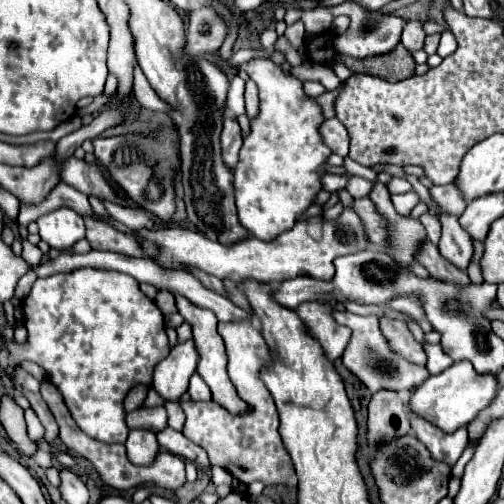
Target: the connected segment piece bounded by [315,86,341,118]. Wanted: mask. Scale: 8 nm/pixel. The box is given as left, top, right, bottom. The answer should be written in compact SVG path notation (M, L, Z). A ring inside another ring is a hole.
M341 86L337 90L333 90L333 92L327 92L325 96L317 96L315 98L315 102L321 106L321 112L323 112L325 118L333 118L335 116L335 112L333 112L333 100L337 98L339 90L341 90Z

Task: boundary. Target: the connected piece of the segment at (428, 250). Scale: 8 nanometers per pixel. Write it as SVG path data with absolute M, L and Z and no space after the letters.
M429 240L425 242L425 246L421 248L421 254L417 258L427 268L427 272L429 272L431 278L441 278L441 282L457 282L457 286L469 286L469 276L463 274L461 270L457 270L455 266L451 266L439 254L437 246L431 244Z

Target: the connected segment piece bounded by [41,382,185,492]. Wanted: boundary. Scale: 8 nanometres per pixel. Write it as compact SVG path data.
M43 382L41 396L47 402L49 410L53 412L53 416L59 424L59 440L67 446L69 454L81 456L83 460L87 460L107 486L111 486L115 490L135 490L135 488L143 488L143 486L155 486L161 490L177 492L185 484L185 462L179 456L175 456L167 450L161 450L161 452L157 452L157 458L149 466L135 466L133 462L129 462L123 444L103 444L103 442L89 438L81 430L77 430L77 424L73 422L67 406L61 402L61 394L55 392L55 386L51 386L49 382Z

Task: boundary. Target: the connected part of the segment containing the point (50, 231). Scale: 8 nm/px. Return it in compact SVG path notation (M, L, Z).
M71 208L53 210L37 218L39 236L55 250L69 250L75 242L85 238L85 224L81 214Z

